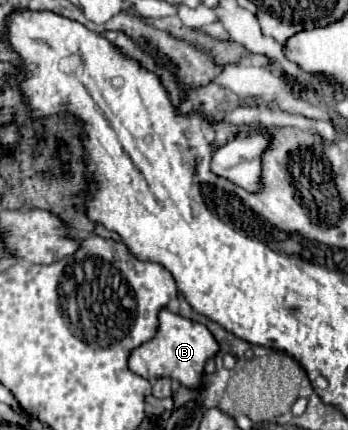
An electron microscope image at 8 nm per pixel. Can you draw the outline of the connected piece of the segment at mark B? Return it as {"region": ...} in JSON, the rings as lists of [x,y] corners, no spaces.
{"region":[[[167,308],[161,310],[159,320],[161,320],[161,328],[159,328],[157,336],[153,340],[149,340],[149,344],[141,344],[141,348],[135,348],[131,352],[129,368],[137,376],[151,380],[151,382],[157,378],[169,378],[189,390],[203,390],[205,366],[211,358],[215,358],[219,354],[219,342],[215,340],[215,336],[211,334],[211,330],[205,324],[187,320],[179,314],[169,312]]]}

